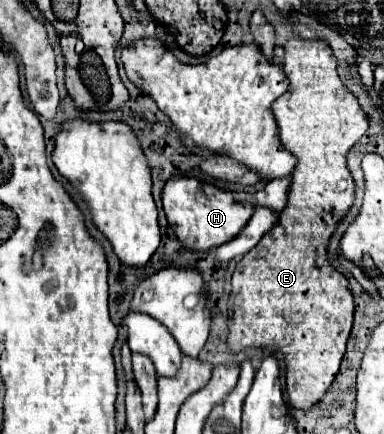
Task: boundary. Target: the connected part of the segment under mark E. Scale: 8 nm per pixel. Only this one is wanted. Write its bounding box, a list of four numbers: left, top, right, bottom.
[228,38,368,410]

